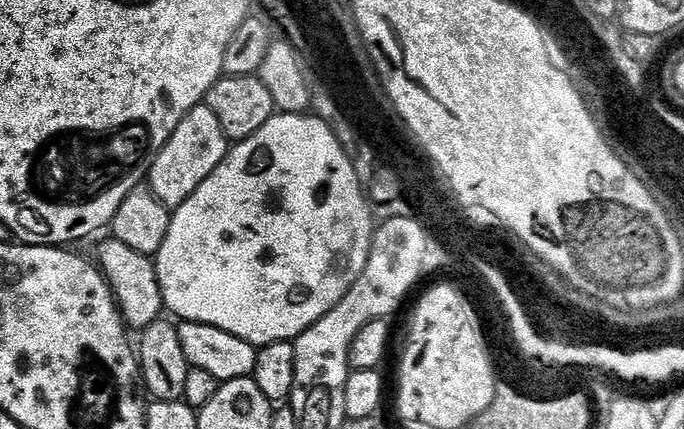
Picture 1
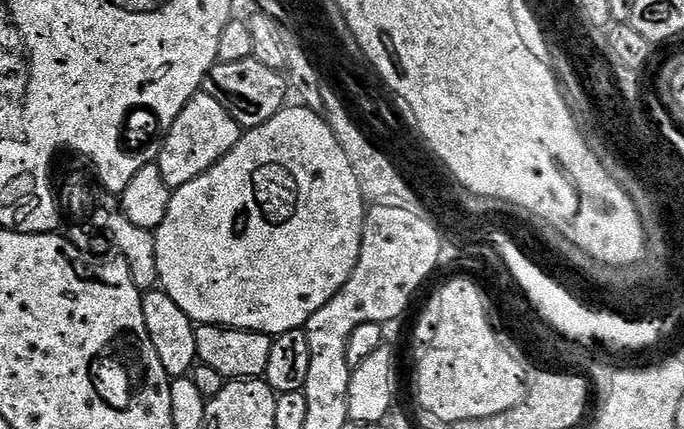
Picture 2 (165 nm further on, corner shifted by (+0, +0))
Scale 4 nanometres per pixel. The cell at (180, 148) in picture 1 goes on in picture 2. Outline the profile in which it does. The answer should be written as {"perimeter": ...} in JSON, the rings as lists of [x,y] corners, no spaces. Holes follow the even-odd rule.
{"perimeter":[[[197,94],[180,110],[178,118],[163,133],[164,145],[158,148],[158,163],[166,186],[173,190],[194,182],[203,172],[209,172],[224,155],[240,141],[242,129],[222,106],[206,94]]]}

